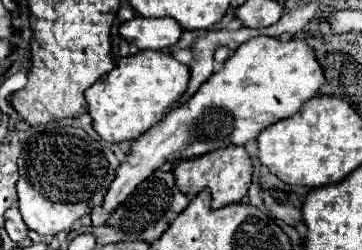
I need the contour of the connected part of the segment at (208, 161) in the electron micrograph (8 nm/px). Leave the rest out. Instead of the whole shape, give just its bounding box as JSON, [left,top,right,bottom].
[174,145,254,209]

